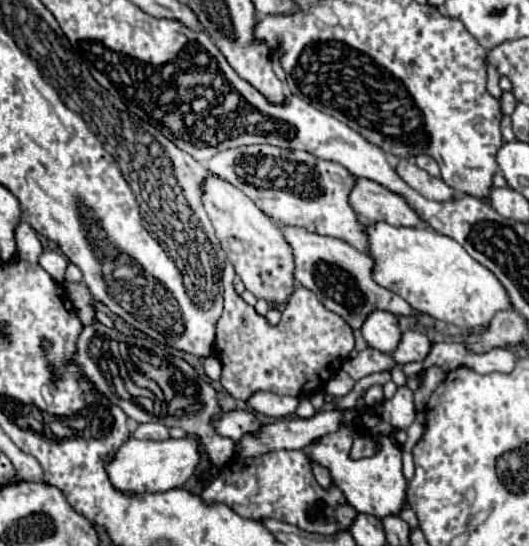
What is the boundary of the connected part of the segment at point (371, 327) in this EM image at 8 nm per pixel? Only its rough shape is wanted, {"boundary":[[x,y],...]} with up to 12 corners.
{"boundary":[[371,311],[361,333],[371,347],[393,353],[401,335],[397,317]]}

